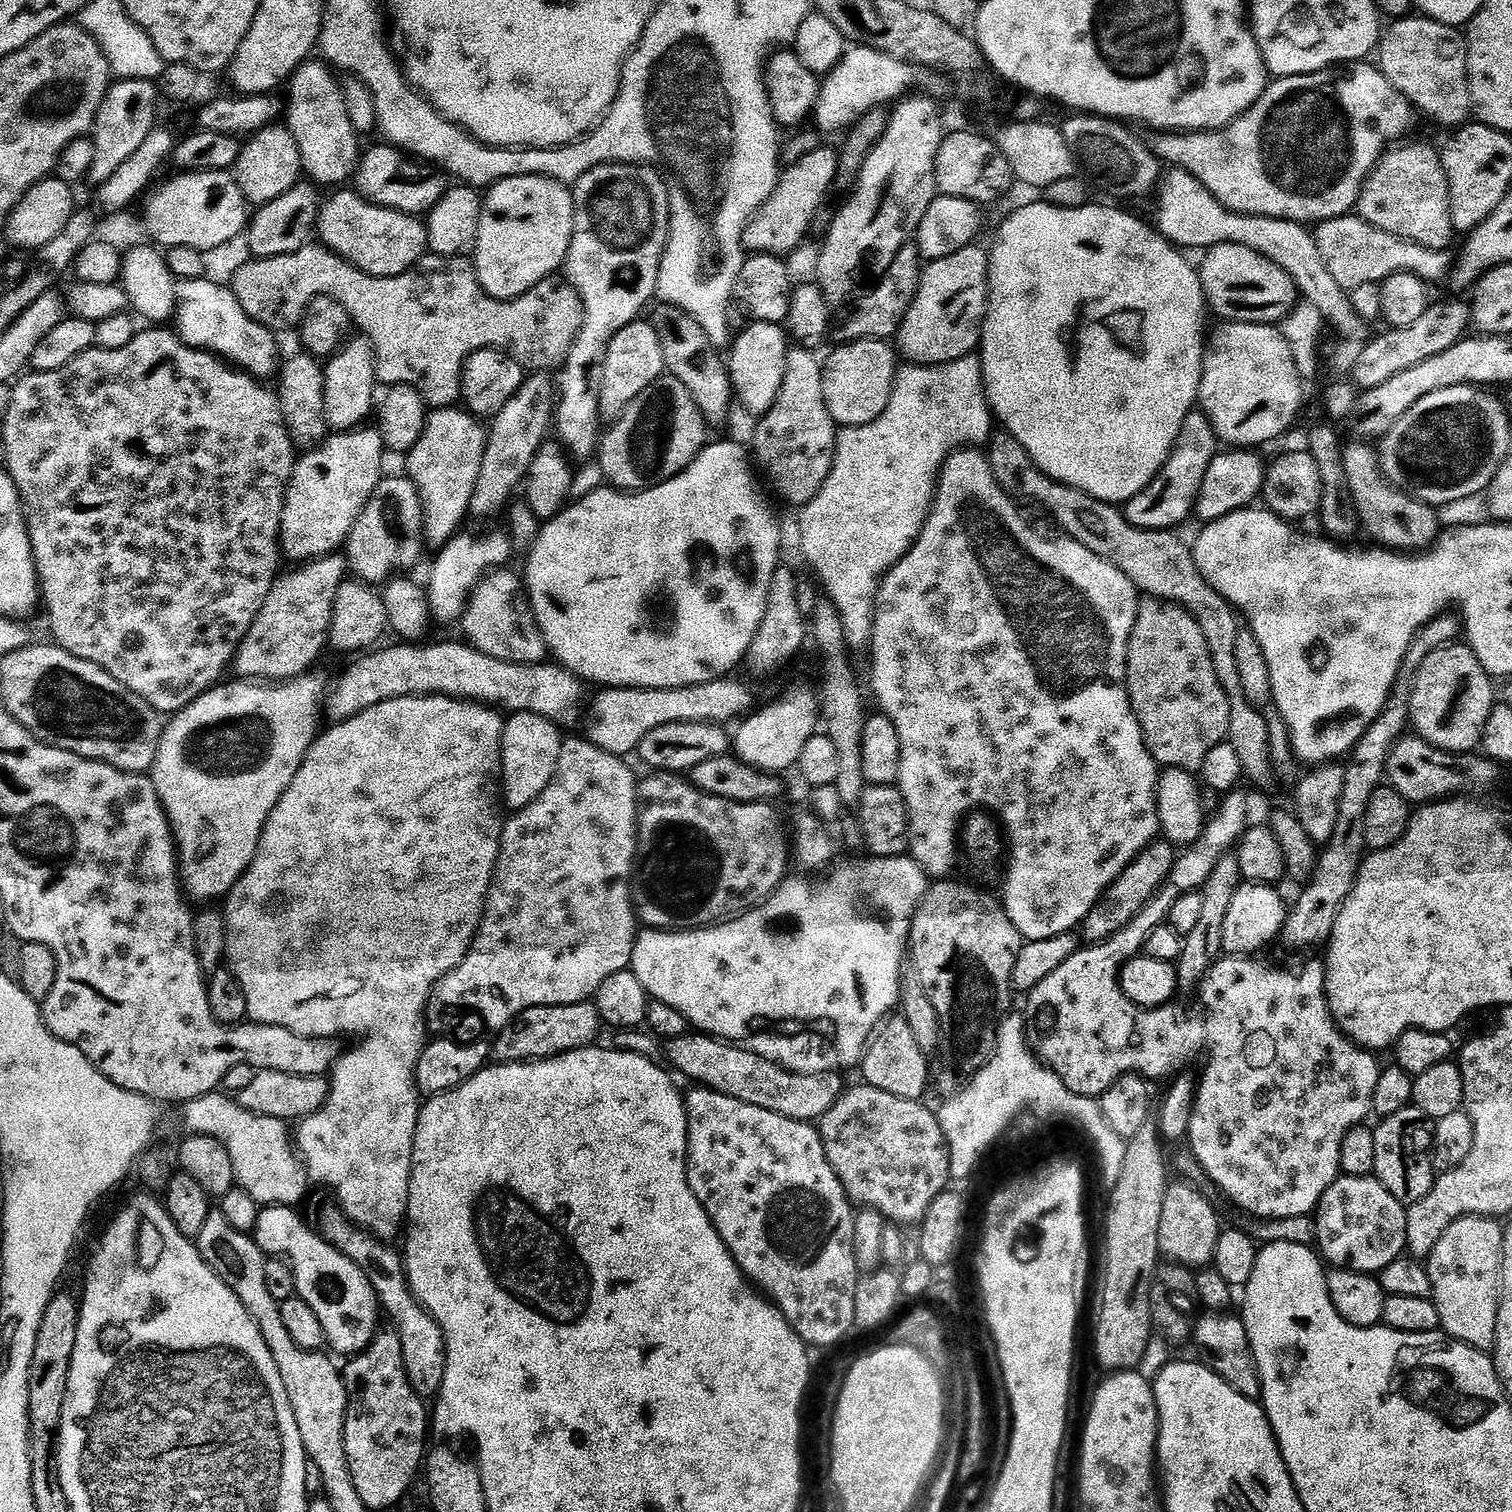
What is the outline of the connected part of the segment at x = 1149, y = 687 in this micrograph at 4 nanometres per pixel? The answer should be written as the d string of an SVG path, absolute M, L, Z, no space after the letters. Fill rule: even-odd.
M1144 598L1136 609L1136 621L1128 643L1128 697L1134 714L1140 723L1146 746L1164 768L1181 768L1193 774L1199 773L1206 762L1206 754L1214 746L1225 743L1230 730L1230 702L1218 674L1214 674L1214 662L1206 646L1202 630L1189 612L1167 600Z

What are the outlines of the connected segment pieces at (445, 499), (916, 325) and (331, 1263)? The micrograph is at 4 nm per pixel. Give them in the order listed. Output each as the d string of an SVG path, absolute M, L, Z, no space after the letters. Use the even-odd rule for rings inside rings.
M436 410L427 417L418 442L408 449L408 476L423 508L423 523L430 526L436 520L440 540L451 539L457 531L456 523L469 511L471 494L482 466L486 441L485 429L480 429L477 417L467 411Z
M976 247L963 248L946 258L923 265L917 282L916 294L911 304L903 309L898 327L894 332L897 344L895 347L901 357L904 355L908 359L905 361L909 365L949 364L964 356L973 355L977 351L982 340L982 325L986 319L988 255L985 249Z
M284 1206L261 1207L254 1229L254 1244L272 1258L292 1256L290 1275L295 1280L295 1291L316 1317L327 1347L341 1352L344 1358L355 1357L373 1343L376 1308L378 1312L376 1292L353 1260L346 1259L338 1249L324 1243L315 1231L306 1232L288 1212Z

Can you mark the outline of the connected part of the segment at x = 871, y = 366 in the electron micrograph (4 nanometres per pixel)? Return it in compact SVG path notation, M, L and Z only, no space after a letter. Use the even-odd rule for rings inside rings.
M879 338L841 343L837 352L828 361L823 361L822 398L830 418L840 428L860 428L874 422L886 410L892 384L896 381L898 358L884 342Z

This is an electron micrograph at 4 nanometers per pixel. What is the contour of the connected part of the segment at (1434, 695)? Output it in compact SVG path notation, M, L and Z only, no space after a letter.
M1445 646L1437 648L1435 652L1429 653L1422 665L1419 666L1415 673L1416 685L1412 688L1412 708L1410 707L1410 724L1414 729L1416 727L1415 735L1427 742L1433 744L1436 748L1441 748L1443 752L1451 752L1453 754L1468 754L1479 745L1480 739L1484 736L1484 727L1490 718L1494 707L1494 699L1492 700L1492 684L1494 684L1493 677L1489 676L1488 672L1482 666L1482 662L1477 658L1471 650L1471 647L1463 646L1464 648L1456 648L1457 646Z

